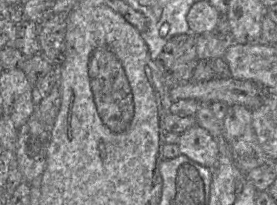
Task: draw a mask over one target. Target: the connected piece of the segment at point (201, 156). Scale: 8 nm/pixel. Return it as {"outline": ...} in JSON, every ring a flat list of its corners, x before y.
{"outline":[[196,124,180,134,177,145,181,155,204,167,216,167,219,158,218,143,199,125]]}

